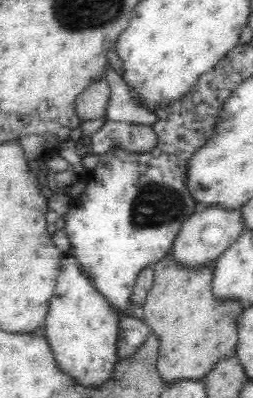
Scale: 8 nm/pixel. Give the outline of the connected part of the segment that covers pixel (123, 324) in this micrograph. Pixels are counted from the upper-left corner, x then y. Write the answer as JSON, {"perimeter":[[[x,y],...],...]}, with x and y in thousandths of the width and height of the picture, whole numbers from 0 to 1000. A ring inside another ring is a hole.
{"perimeter":[[[478,789],[462,807],[466,889],[474,902],[526,892],[593,842],[593,822],[549,796]]]}

